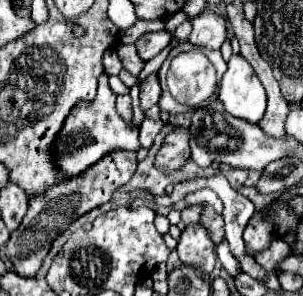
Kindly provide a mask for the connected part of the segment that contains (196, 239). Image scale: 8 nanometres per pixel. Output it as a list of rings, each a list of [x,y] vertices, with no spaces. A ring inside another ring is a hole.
[[[190,224],[182,232],[182,238],[176,246],[178,258],[184,266],[190,266],[196,270],[198,276],[206,276],[212,272],[216,254],[214,254],[214,242],[208,236],[208,230],[202,224]]]

